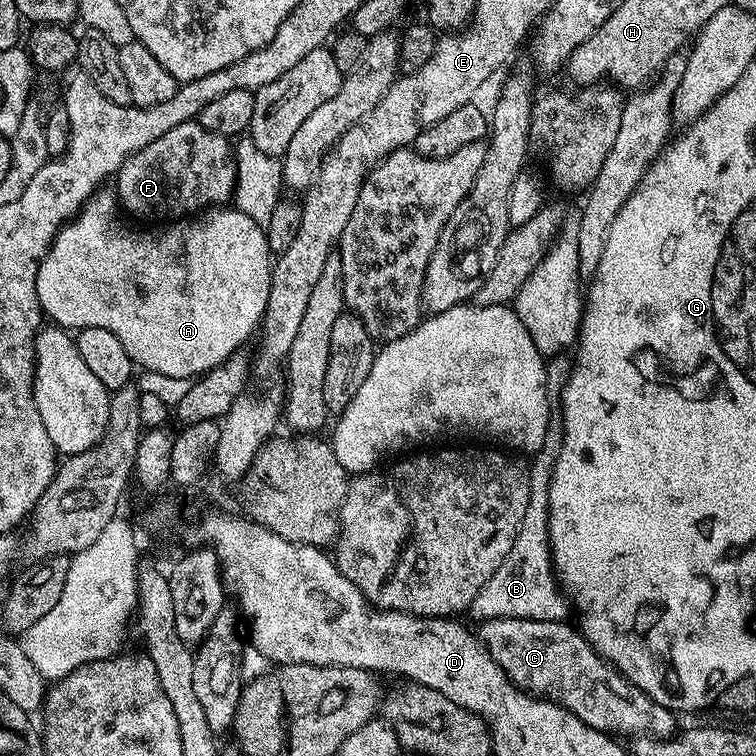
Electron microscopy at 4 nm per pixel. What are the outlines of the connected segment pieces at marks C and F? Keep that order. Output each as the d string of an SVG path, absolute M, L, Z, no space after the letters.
M502 617L497 620L483 621L479 626L478 639L485 650L498 662L501 670L508 675L509 680L520 689L533 696L553 700L562 705L568 712L574 713L586 726L599 732L615 734L617 737L635 738L641 734L667 738L677 731L677 717L668 711L666 706L658 706L638 686L634 686L617 668L612 667L607 660L603 660L596 649L588 643L579 627L569 625L563 620L534 621L526 618Z
M196 120L166 130L162 138L154 138L154 142L130 154L114 177L121 209L136 216L187 218L227 205L233 199L235 186L236 157L229 137L206 130Z

